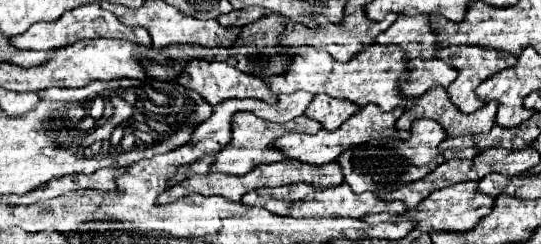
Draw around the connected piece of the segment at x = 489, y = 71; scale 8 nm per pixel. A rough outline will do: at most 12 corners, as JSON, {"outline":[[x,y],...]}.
{"outline":[[455,45],[437,59],[459,71],[447,87],[453,105],[473,113],[485,105],[475,87],[517,61],[505,51]]}

